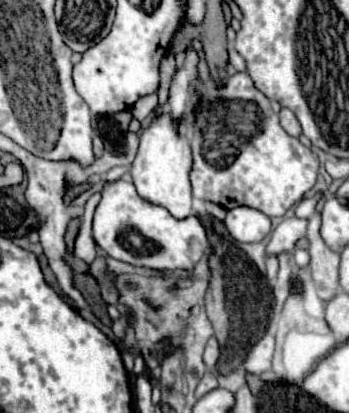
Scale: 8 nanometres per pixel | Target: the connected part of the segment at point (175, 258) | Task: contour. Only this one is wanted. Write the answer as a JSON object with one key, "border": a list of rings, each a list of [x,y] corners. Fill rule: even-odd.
{"border":[[[116,180],[104,186],[102,200],[94,212],[94,240],[108,256],[150,270],[166,270],[166,268],[192,270],[194,264],[206,254],[208,248],[206,230],[196,216],[190,216],[184,222],[176,222],[176,218],[172,218],[168,210],[164,210],[162,206],[152,206],[150,202],[144,202],[136,194],[132,182],[126,180]],[[130,232],[138,232],[142,238],[154,242],[156,250],[144,256],[126,250],[122,236],[128,236]]]}

